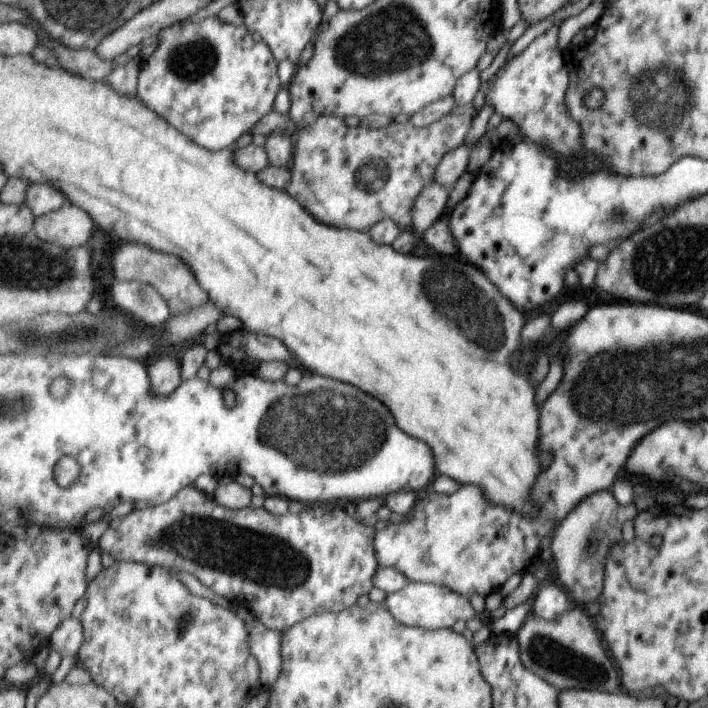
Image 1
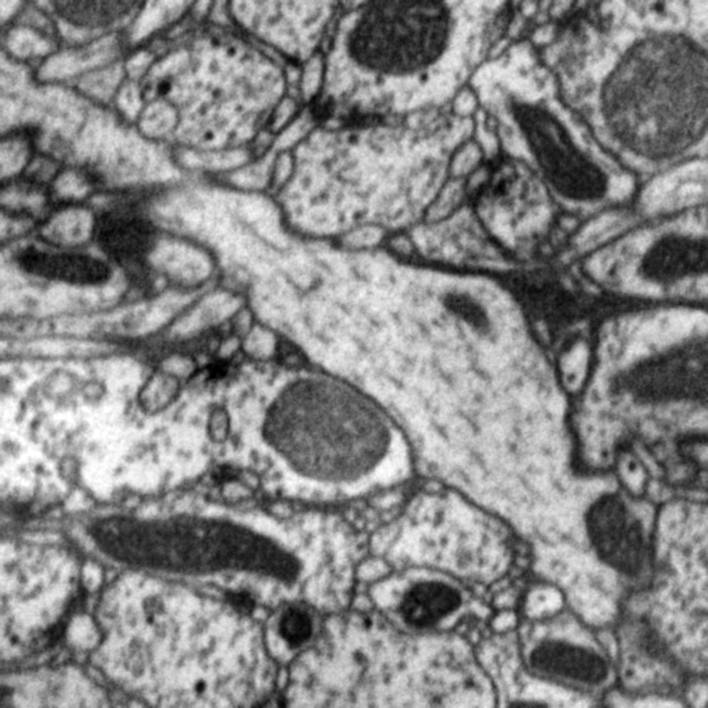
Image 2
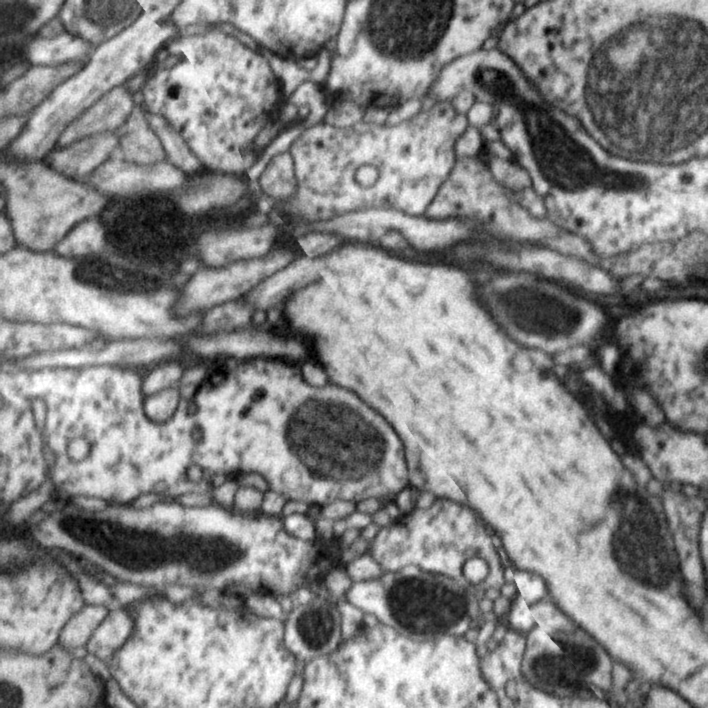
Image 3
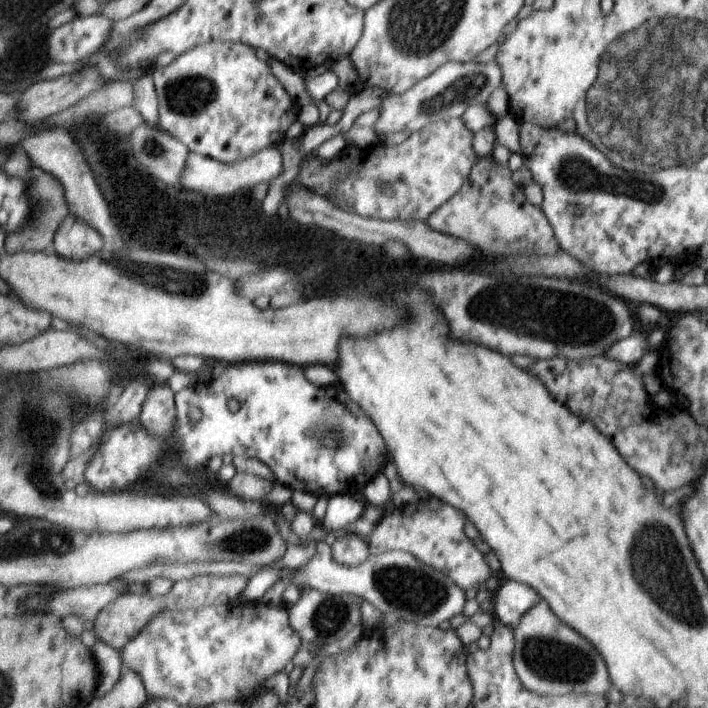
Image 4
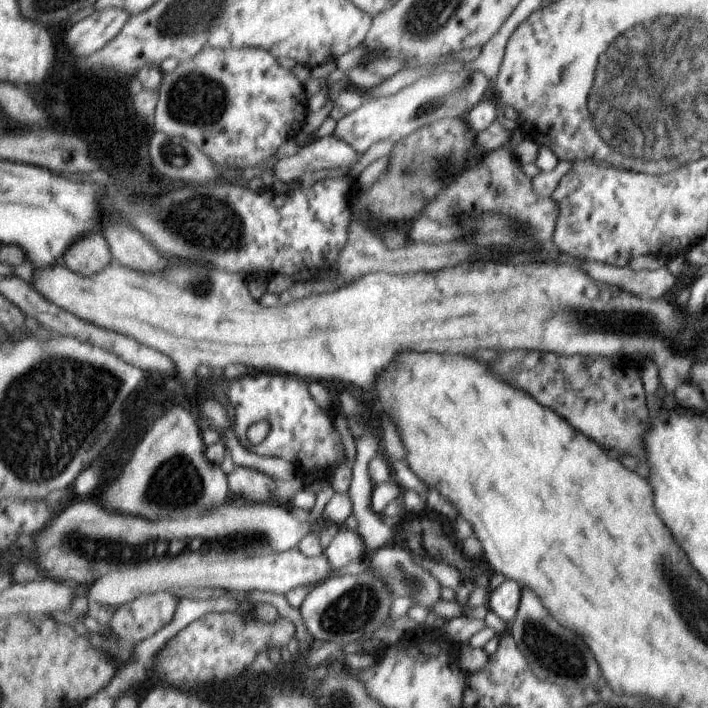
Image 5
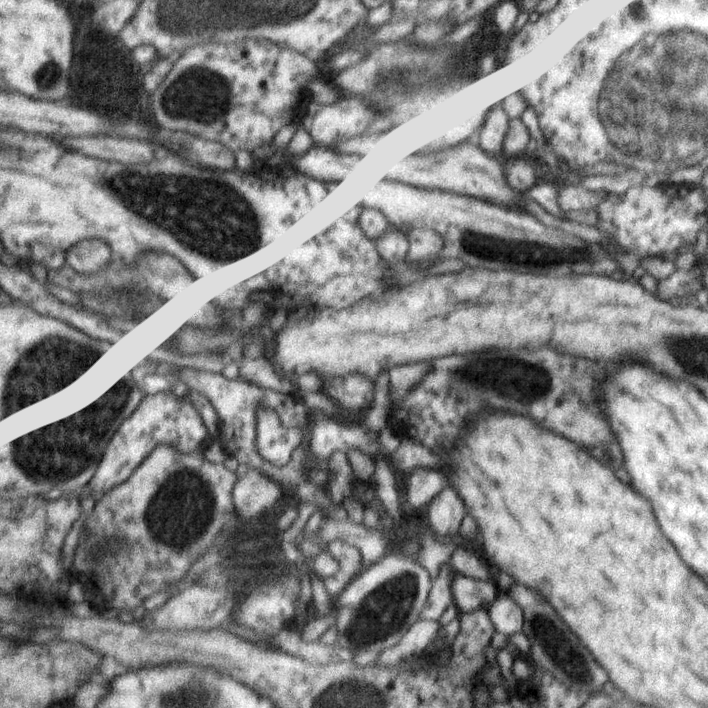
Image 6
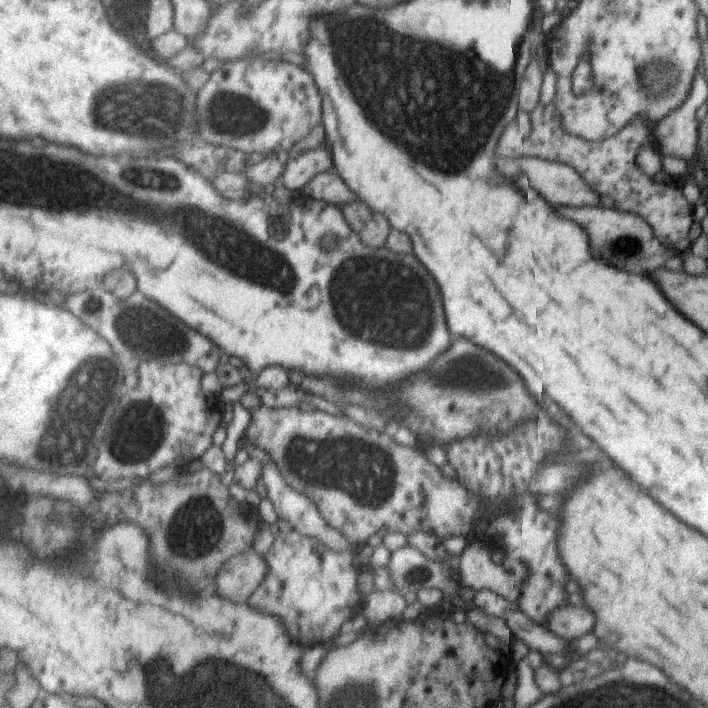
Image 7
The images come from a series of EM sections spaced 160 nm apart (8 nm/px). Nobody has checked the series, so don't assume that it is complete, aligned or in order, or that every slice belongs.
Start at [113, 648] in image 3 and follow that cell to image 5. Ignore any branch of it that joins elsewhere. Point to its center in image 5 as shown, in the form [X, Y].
[146, 617]

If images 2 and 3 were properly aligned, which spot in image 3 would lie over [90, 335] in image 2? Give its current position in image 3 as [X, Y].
[96, 343]

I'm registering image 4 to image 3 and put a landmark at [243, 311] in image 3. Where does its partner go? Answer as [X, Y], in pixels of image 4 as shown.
[237, 303]

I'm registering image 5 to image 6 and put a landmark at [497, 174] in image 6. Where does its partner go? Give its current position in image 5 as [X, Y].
[489, 162]

